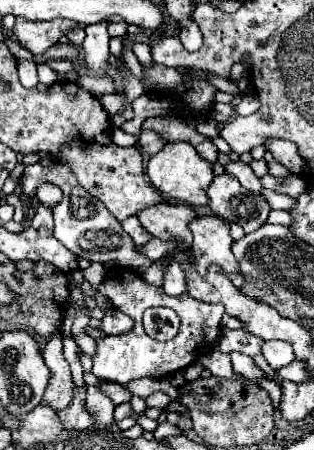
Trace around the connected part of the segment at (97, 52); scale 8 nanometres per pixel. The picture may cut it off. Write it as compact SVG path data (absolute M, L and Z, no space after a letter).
M99 22L93 26L85 26L87 38L81 46L85 66L93 76L103 76L109 68L109 34L107 34L107 22Z

